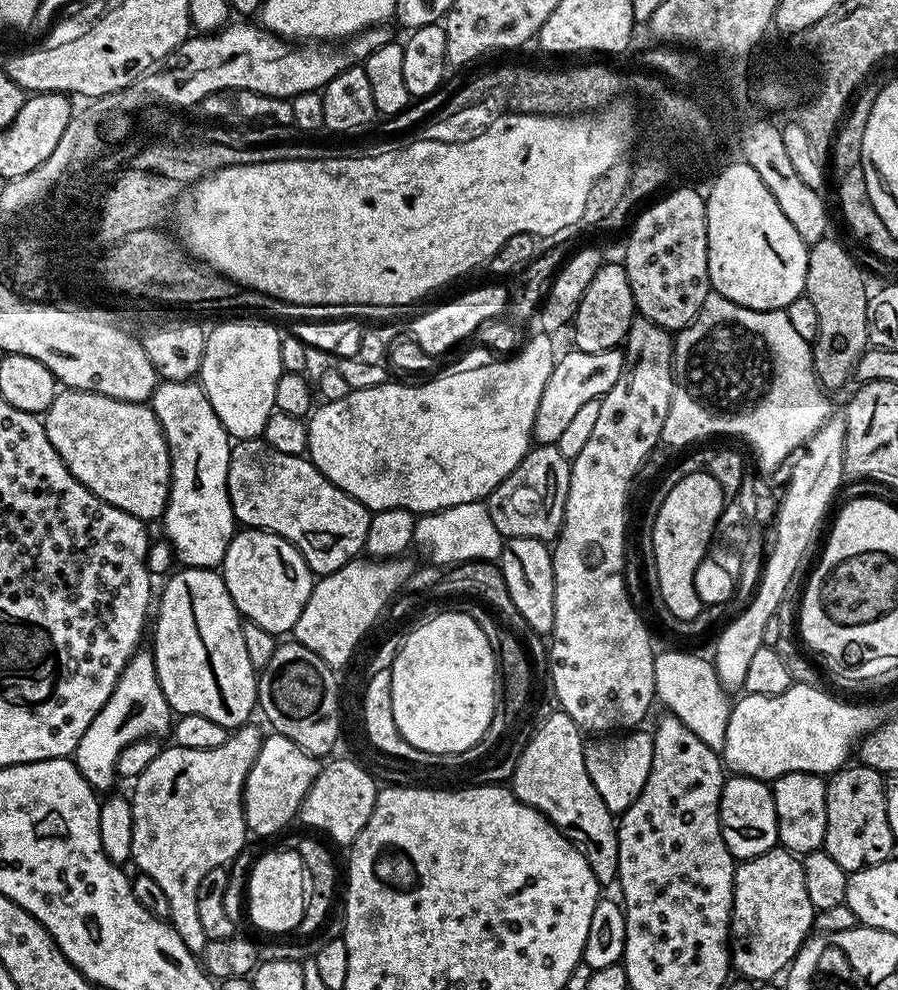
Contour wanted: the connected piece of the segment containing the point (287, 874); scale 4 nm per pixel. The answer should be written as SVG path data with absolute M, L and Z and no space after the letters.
M299 851L268 852L256 860L252 873L248 876L248 916L264 932L296 932L300 920L304 916L304 901L306 899L306 877L304 863Z

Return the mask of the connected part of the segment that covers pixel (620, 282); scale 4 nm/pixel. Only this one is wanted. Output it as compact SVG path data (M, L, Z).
M604 262L593 281L582 294L574 319L570 324L572 340L577 352L601 352L611 348L620 348L624 337L632 325L633 316L637 315L634 294L630 290L630 278L626 278L623 263Z

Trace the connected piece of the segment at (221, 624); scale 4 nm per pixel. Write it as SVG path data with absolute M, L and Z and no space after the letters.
M181 567L173 571L163 584L164 593L161 596L159 593L158 607L154 612L156 637L150 651L156 663L156 677L169 708L180 716L202 714L202 718L211 718L218 722L218 726L229 730L241 728L253 719L252 711L255 713L258 708L258 672L252 667L250 654L246 654L246 642L242 642L242 617L226 590L223 575L211 568Z

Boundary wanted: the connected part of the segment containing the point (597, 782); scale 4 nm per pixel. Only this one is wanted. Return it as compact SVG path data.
M628 730L623 734L604 734L592 738L584 745L586 758L586 774L590 774L590 782L602 794L602 802L614 814L628 809L642 794L642 786L646 786L646 774L650 774L650 762L654 758L654 742L652 732L644 730Z

